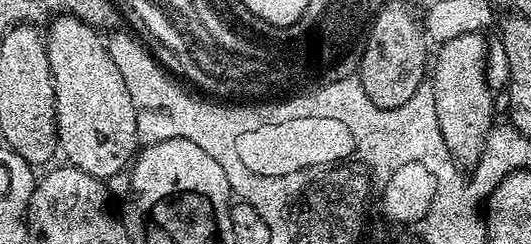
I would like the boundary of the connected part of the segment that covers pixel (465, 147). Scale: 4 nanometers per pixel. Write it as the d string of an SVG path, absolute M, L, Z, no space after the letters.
M484 34L460 35L440 44L437 64L431 67L431 82L435 93L435 109L439 129L454 163L462 168L472 168L481 159L485 138L494 126L493 95L485 80Z

